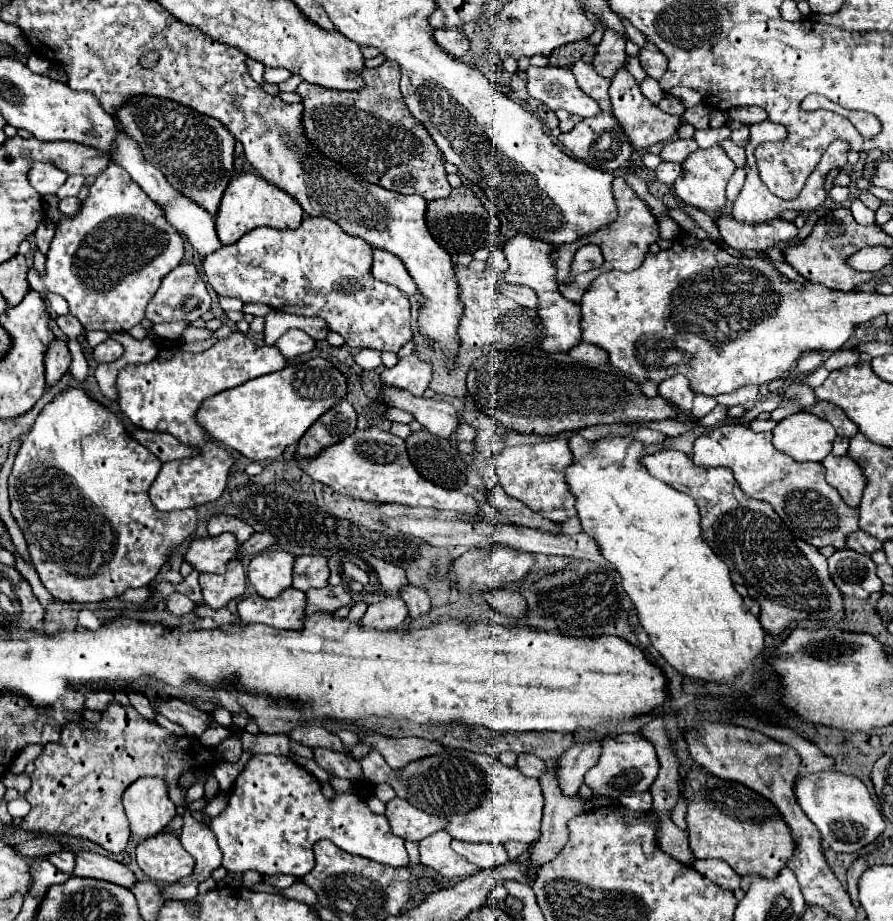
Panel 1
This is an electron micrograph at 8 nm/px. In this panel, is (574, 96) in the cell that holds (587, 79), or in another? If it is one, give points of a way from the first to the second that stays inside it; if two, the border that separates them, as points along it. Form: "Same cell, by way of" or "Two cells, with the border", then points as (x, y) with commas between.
Two cells, with the border (571, 69), (578, 87), (586, 95), (593, 97), (601, 105), (602, 109)

